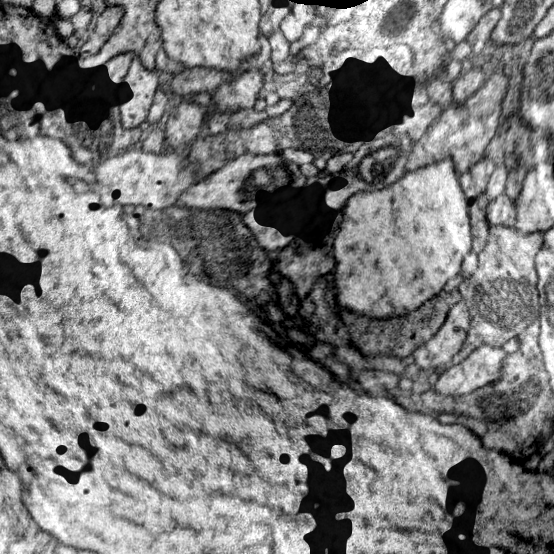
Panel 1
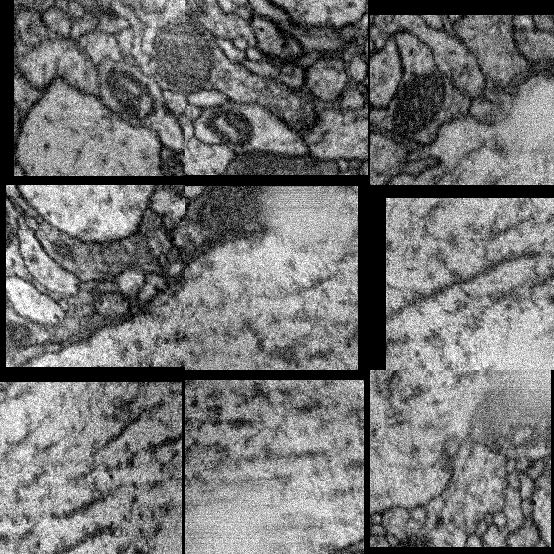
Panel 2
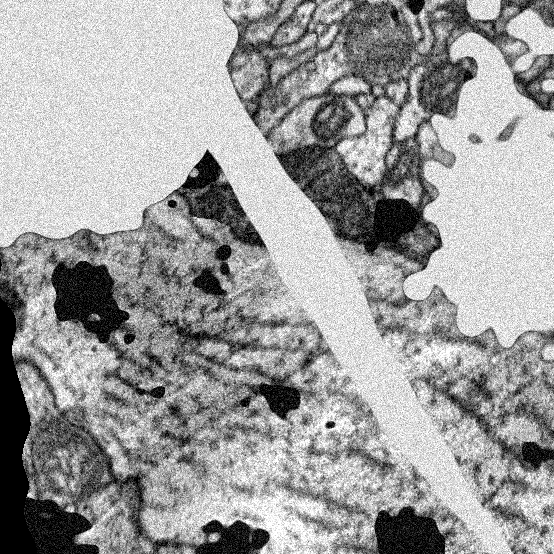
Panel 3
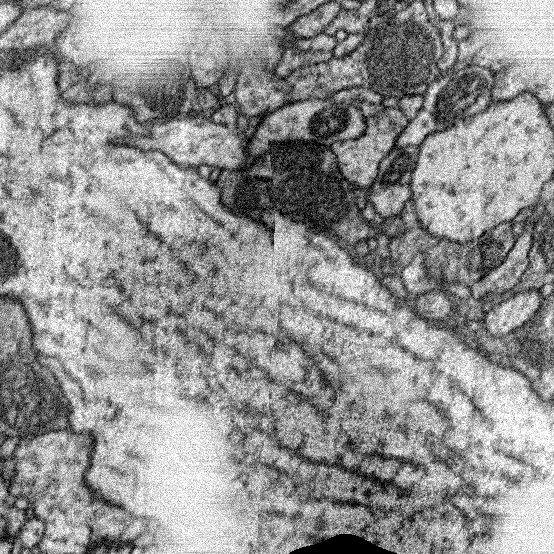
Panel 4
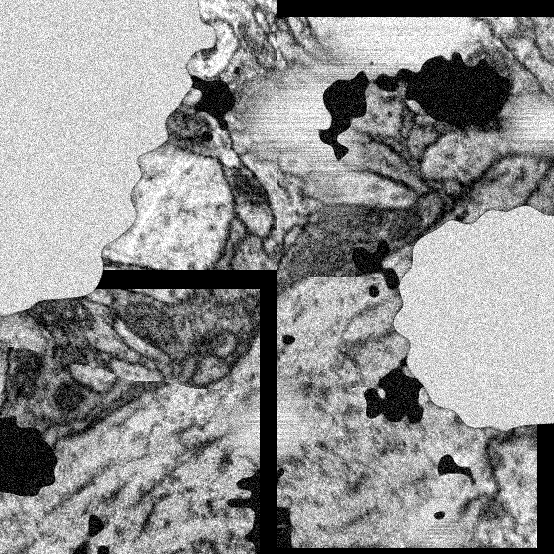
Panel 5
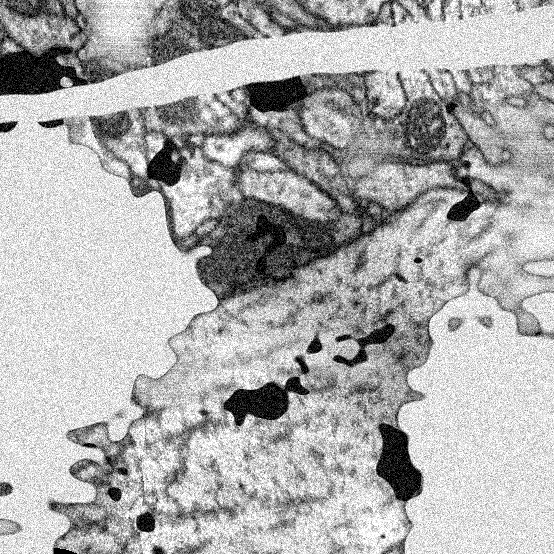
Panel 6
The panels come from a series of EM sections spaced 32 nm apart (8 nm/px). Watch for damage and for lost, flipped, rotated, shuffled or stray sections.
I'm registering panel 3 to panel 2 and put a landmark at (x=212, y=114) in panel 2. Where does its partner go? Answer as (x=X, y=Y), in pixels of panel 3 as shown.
(x=349, y=103)

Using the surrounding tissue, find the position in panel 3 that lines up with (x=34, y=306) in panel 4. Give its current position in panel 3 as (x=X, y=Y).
(x=46, y=361)

